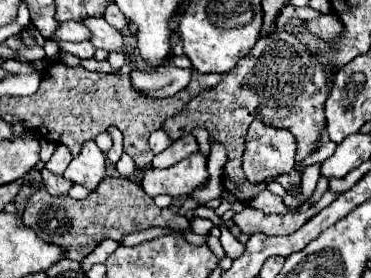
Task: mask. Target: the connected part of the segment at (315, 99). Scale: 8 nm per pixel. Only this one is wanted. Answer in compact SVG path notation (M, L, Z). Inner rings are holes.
M275 31L269 37L261 37L249 55L245 55L225 77L213 87L201 91L187 109L163 121L163 131L171 139L189 135L193 127L203 127L213 139L225 145L229 161L223 169L223 185L239 201L249 201L259 193L257 185L251 185L243 177L241 157L243 157L243 137L255 117L285 117L285 129L289 129L297 139L297 163L317 149L321 143L321 133L325 127L323 105L329 95L329 83L333 69L323 65L319 57L311 55L295 35L287 31Z

